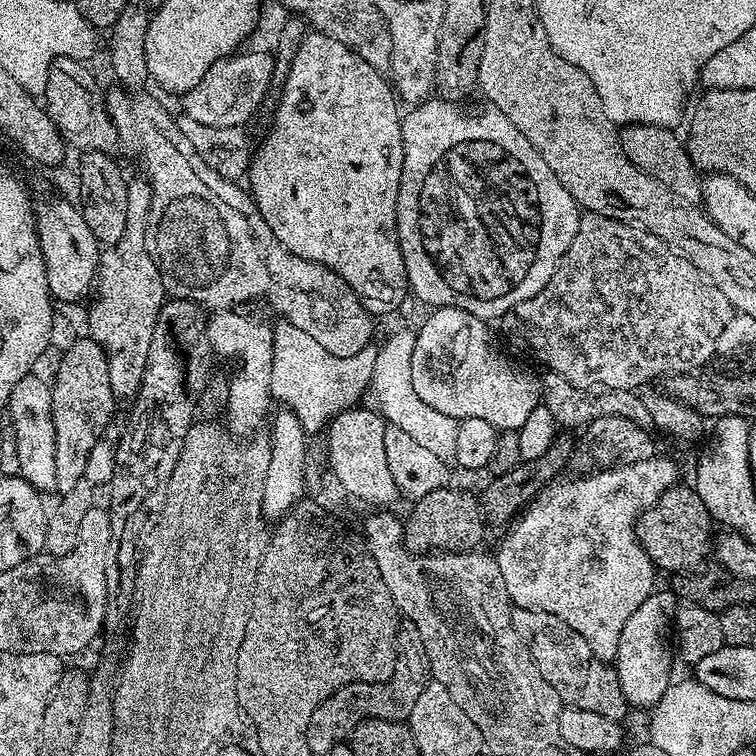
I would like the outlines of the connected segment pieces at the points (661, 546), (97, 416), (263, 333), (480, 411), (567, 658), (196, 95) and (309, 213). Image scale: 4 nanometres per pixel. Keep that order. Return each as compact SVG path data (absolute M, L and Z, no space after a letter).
M677 486L667 488L654 506L645 508L636 521L636 538L642 550L646 550L652 563L661 573L688 572L699 569L704 559L709 559L714 548L714 521L706 510L702 498L698 498L695 487Z
M91 338L73 339L69 348L63 349L60 365L56 368L56 377L51 377L50 387L52 390L52 417L54 418L54 459L56 476L56 492L63 494L74 490L78 482L84 479L86 470L86 458L90 450L105 435L108 423L112 420L112 415L116 412L117 397L112 395L110 386L110 370L108 369L108 359L104 353L104 347L98 341Z
M221 309L211 313L207 319L207 338L210 340L213 353L217 356L240 356L240 372L236 373L229 386L228 396L226 398L226 418L224 418L225 427L237 438L248 438L254 433L269 417L272 406L272 394L270 381L272 375L272 360L274 358L274 324L270 319L269 313L264 311L259 314L258 320L242 314L237 309Z
M437 308L431 313L433 316L425 322L416 332L416 345L414 346L414 358L410 362L410 379L414 381L414 390L418 394L418 398L422 398L422 402L427 402L429 406L434 406L434 410L438 410L442 414L454 417L456 420L462 421L466 418L479 418L499 431L518 431L518 443L522 449L522 461L533 460L534 458L542 458L542 454L546 454L546 450L550 450L550 446L556 441L558 435L558 425L554 422L554 414L550 414L550 410L546 410L546 406L540 399L540 381L541 379L535 374L523 368L522 365L512 360L495 342L487 321L481 320L474 314L470 314L466 310L458 310L457 308Z
M527 606L513 607L512 621L523 651L527 652L534 666L538 666L538 674L542 674L544 681L567 707L590 710L594 714L602 714L602 718L625 719L630 705L622 694L615 667L599 660L594 650L586 646L586 638L582 638L582 634L574 634L574 630L570 630L562 618L554 618L554 614Z
M252 50L233 54L226 59L212 63L206 74L199 79L198 85L183 93L183 113L212 127L245 127L246 122L257 112L265 100L268 90L273 87L273 62L271 51Z
M312 30L298 46L279 92L272 129L257 148L255 145L246 175L247 191L266 226L298 258L325 264L350 278L361 300L402 303L410 292L396 233L396 203L402 178L402 111L391 83L381 69L370 66L366 58L358 58L338 38Z

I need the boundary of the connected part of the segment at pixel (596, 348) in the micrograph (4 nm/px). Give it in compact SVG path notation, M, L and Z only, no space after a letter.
M584 212L578 222L578 234L574 234L574 242L570 242L566 254L562 254L550 282L546 282L546 286L542 286L542 290L538 290L538 294L534 294L534 298L518 302L518 306L511 308L502 317L502 324L508 327L508 336L514 343L521 344L538 363L545 364L543 367L547 371L562 374L562 378L566 378L566 382L589 390L626 390L630 392L640 390L643 384L648 384L651 380L658 379L659 376L660 380L673 373L692 374L700 370L700 367L708 359L716 356L718 338L733 314L732 303L726 298L726 294L722 294L722 290L715 288L708 281L707 276L703 276L697 268L690 266L690 262L686 262L686 258L682 258L674 249L666 247L658 238L654 238L654 234L642 231L635 224L623 224L621 220L606 218L602 214Z

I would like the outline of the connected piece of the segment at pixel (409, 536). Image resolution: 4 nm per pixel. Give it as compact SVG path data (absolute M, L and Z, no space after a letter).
M449 486L426 494L411 505L412 513L403 521L404 547L417 554L443 550L446 552L470 552L481 547L484 540L486 517L482 504L468 492Z

